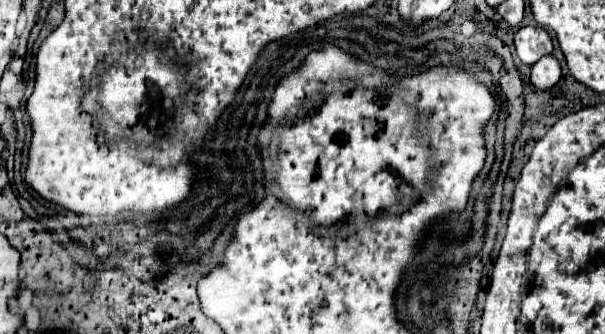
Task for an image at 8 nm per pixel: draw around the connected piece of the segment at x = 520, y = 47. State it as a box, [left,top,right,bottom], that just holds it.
[514,26,552,66]

